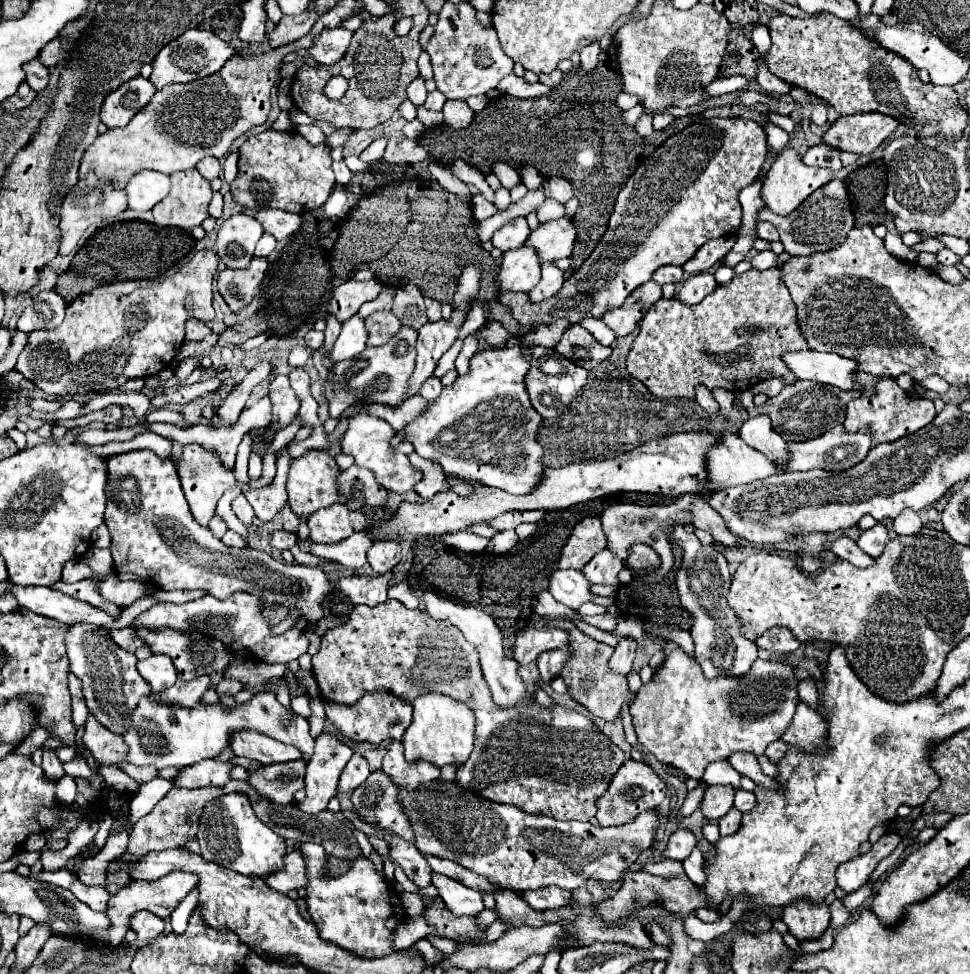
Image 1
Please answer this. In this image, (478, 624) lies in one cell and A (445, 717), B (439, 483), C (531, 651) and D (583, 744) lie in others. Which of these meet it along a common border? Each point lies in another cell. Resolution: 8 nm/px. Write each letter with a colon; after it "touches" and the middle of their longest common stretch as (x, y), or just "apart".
A: apart
B: apart
C: touches (515, 660)
D: touches (478, 660)

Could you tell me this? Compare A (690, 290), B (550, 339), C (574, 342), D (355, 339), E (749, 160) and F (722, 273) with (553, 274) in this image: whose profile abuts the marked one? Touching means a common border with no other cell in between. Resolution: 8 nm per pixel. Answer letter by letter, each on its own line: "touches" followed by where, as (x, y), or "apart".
A: apart
B: apart
C: apart
D: apart
E: touches (547, 298)
F: apart

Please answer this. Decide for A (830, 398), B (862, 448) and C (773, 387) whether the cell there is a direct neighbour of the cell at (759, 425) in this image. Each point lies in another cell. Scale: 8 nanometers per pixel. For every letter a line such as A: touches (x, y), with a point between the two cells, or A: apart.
A: touches (771, 426)
B: touches (788, 457)
C: apart

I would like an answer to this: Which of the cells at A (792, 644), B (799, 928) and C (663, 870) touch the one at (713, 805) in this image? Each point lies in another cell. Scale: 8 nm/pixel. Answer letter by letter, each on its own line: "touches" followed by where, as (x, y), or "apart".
A: apart
B: apart
C: apart

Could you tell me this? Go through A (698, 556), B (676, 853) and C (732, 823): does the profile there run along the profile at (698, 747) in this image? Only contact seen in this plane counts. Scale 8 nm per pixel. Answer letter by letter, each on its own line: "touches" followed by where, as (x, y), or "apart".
A: touches (721, 675)
B: apart
C: apart

